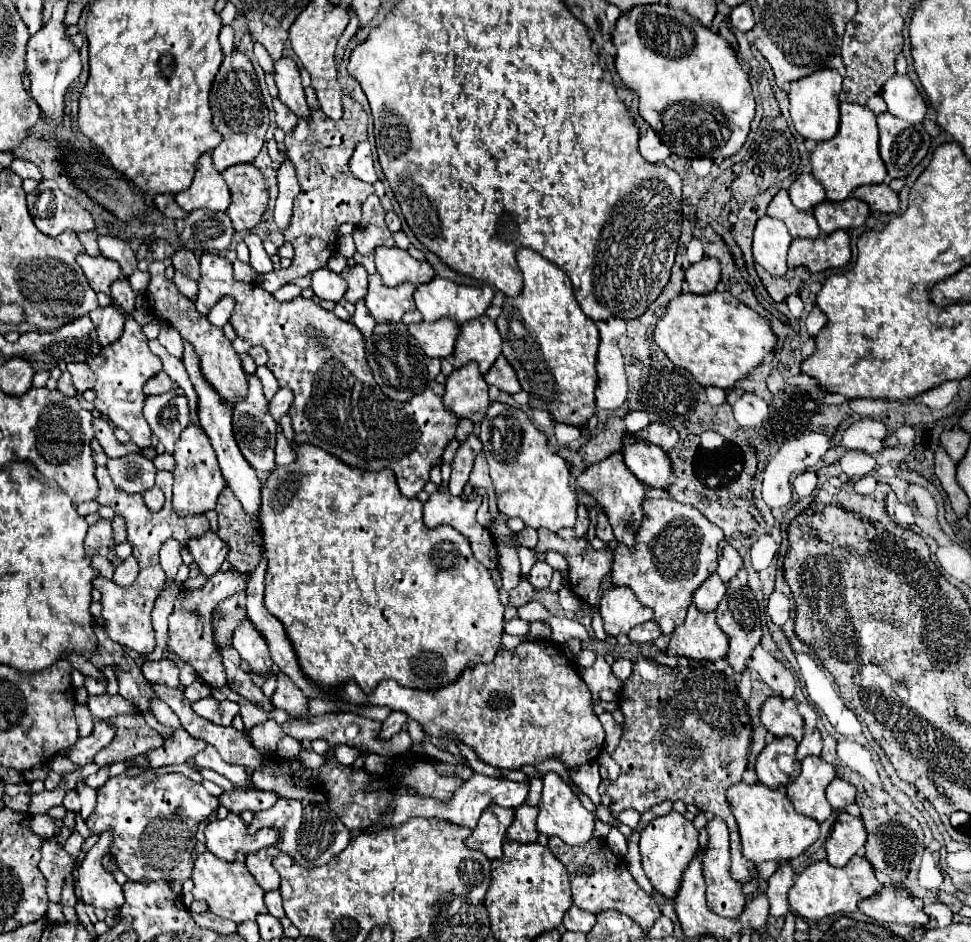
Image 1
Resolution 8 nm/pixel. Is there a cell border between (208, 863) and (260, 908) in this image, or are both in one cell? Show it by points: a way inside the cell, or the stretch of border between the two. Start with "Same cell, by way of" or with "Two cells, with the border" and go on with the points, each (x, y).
Same cell, by way of (206, 871), (233, 901)

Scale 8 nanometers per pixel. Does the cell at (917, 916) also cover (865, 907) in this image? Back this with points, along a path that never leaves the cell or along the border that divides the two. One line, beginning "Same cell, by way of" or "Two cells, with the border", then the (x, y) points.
Same cell, by way of (891, 908)

